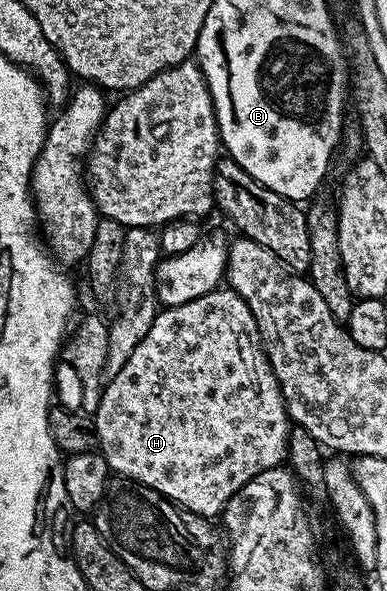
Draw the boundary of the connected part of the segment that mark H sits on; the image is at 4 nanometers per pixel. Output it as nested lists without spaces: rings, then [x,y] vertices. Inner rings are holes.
[[[217,288],[210,291],[208,295],[190,300],[189,303],[181,306],[161,309],[156,315],[154,324],[150,324],[150,332],[142,336],[142,344],[138,344],[138,348],[134,348],[134,353],[130,355],[130,360],[126,360],[122,372],[111,375],[107,379],[94,419],[99,453],[104,455],[104,459],[108,462],[108,469],[113,475],[129,478],[132,482],[141,482],[143,486],[149,486],[163,498],[176,503],[177,507],[183,508],[189,515],[196,514],[192,516],[199,516],[204,520],[212,520],[215,514],[217,517],[230,500],[230,496],[234,496],[234,492],[242,488],[242,484],[246,484],[254,476],[281,465],[285,461],[290,433],[288,410],[284,405],[279,382],[261,346],[255,318],[251,315],[246,303],[229,288]]]

